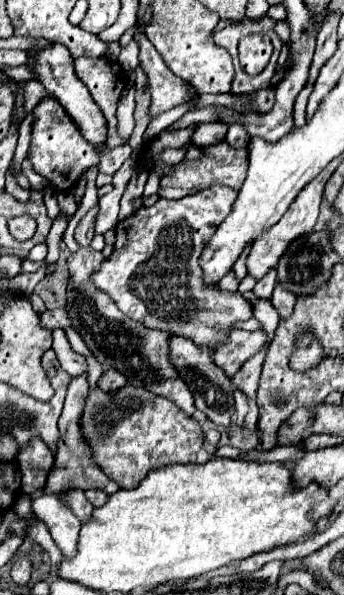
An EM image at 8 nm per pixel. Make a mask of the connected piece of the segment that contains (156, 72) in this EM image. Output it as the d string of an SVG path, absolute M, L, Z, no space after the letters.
M139 24L135 26L133 40L139 44L139 60L141 60L141 68L143 68L145 76L147 76L145 90L151 92L151 104L149 104L147 116L149 116L149 120L153 120L161 112L171 110L171 108L183 104L185 100L189 100L189 94L187 94L185 82L167 68L167 64L163 62L163 58L155 50L155 46L149 42L149 38L143 34Z

